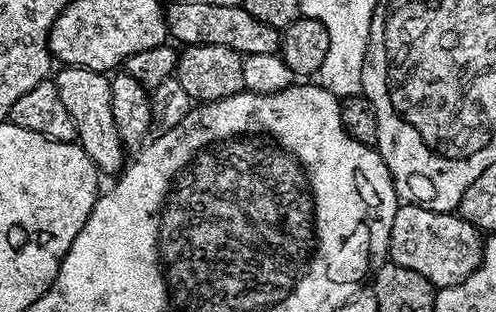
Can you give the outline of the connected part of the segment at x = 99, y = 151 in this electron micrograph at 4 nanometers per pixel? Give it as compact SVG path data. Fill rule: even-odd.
M67 66L59 71L56 81L60 100L64 100L64 108L68 108L68 112L72 112L78 122L78 142L82 149L99 168L116 165L122 158L124 143L113 116L110 78L101 70L89 70L79 66Z

